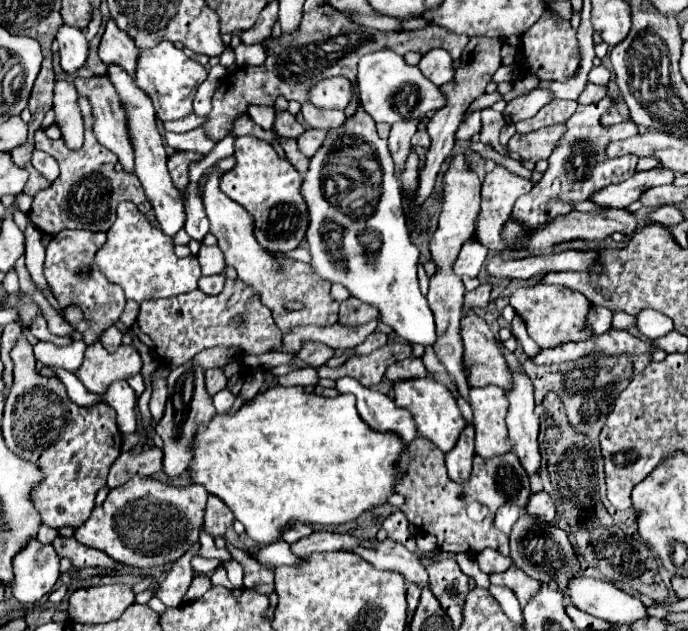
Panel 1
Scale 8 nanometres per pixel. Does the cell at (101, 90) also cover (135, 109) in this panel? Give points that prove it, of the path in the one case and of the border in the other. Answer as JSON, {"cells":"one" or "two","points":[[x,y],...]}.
{"cells":"two","points":[[109,78],[114,88],[118,91],[126,109],[131,141],[135,152],[135,175]]}

